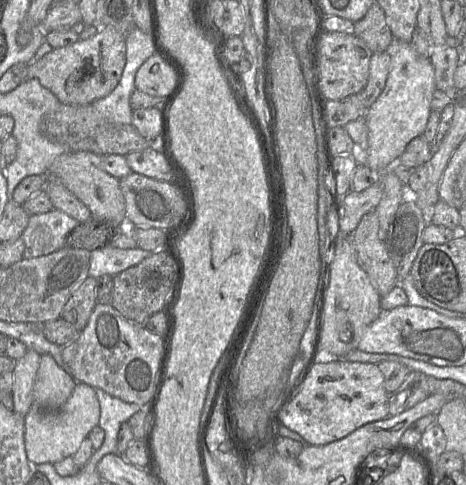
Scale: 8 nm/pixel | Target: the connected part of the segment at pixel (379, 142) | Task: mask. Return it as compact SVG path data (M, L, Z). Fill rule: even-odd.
M395 41L390 53L391 64L385 88L364 113L368 128L365 165L376 172L393 167L408 143L423 134L436 90L435 71L429 57L420 56L410 43L398 41Z

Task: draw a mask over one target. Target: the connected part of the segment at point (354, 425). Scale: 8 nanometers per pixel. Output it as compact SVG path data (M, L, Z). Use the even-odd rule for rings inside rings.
M345 360L317 362L297 393L277 416L277 421L298 433L309 445L325 445L342 439L356 429L389 417L390 394L385 389L384 377L378 364Z

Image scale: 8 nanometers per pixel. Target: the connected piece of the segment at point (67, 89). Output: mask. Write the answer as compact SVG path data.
M102 26L92 38L55 48L29 64L29 77L39 80L62 104L91 105L119 83L126 63L125 37L113 26Z

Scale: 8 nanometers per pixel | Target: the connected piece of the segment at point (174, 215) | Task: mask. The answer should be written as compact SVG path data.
M135 172L118 180L125 199L126 219L130 227L173 231L191 219L192 206L179 184L152 179Z

